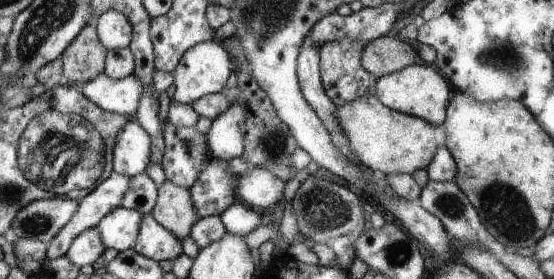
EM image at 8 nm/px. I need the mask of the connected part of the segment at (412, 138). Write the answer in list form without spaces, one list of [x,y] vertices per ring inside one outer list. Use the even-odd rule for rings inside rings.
[[[368,94],[347,102],[336,110],[339,127],[343,130],[352,152],[374,172],[380,171],[383,175],[412,174],[433,162],[438,148],[434,139],[438,126],[430,121],[396,112],[380,98]]]

